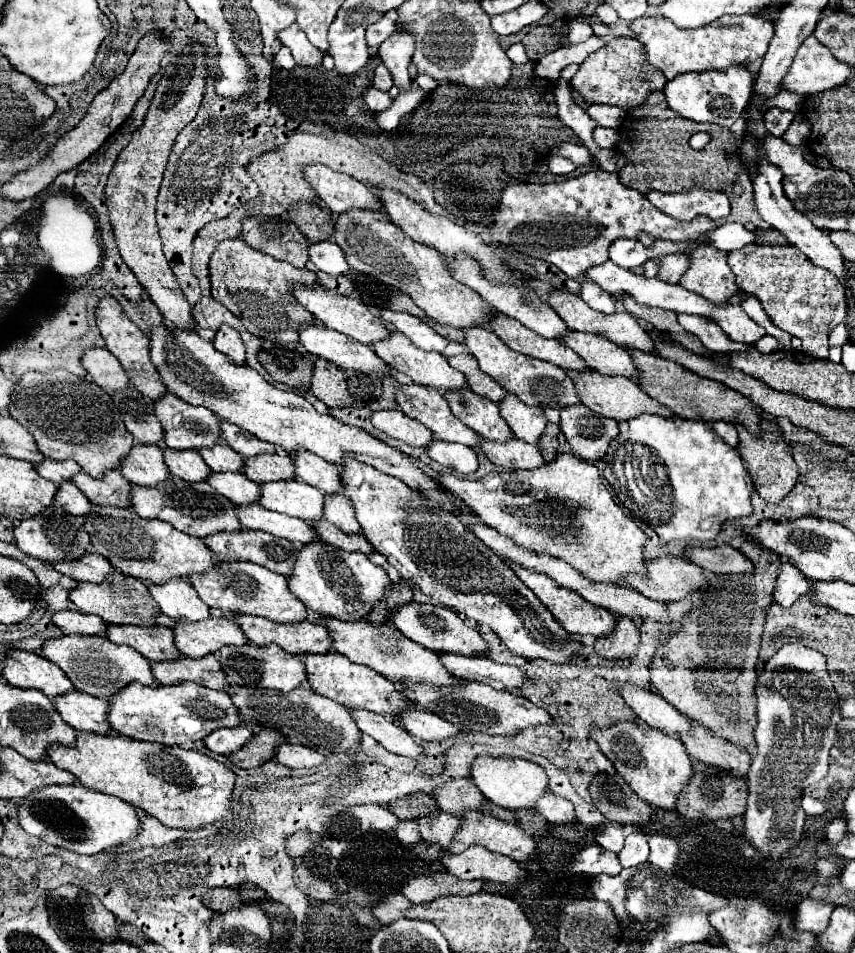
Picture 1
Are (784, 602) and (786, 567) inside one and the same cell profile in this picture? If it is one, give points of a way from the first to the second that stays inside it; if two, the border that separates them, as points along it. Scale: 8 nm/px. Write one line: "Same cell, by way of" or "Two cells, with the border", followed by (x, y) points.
Same cell, by way of (790, 585)

